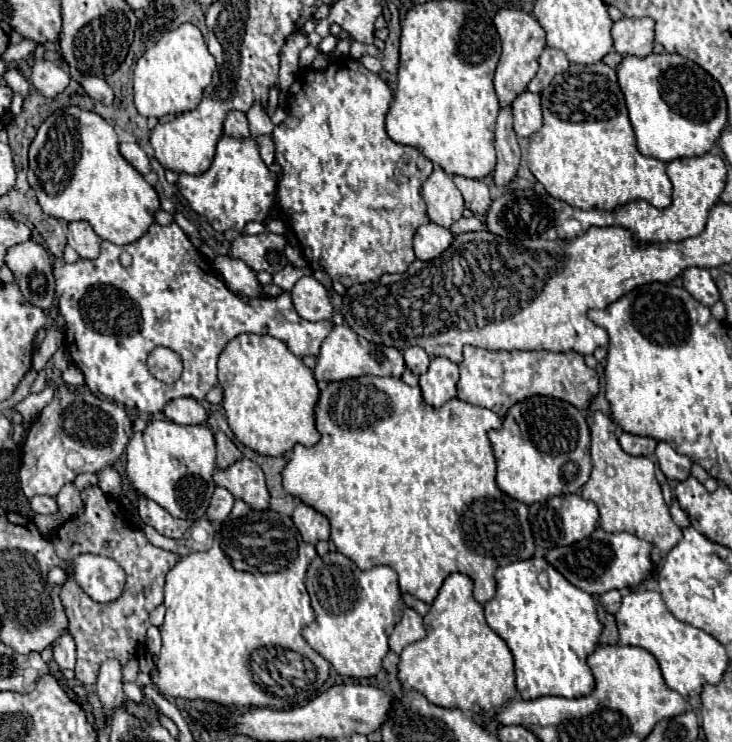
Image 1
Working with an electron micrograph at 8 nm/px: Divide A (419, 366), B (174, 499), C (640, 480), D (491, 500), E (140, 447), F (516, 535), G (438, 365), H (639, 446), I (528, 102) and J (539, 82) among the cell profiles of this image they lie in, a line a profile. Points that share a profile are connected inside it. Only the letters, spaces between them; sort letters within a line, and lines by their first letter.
A
B E
C
D F
G
H
I
J

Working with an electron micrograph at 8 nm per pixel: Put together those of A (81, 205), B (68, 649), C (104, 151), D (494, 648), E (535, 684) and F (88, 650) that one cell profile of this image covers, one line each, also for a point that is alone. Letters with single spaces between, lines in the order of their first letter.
A C
B
D
E
F

